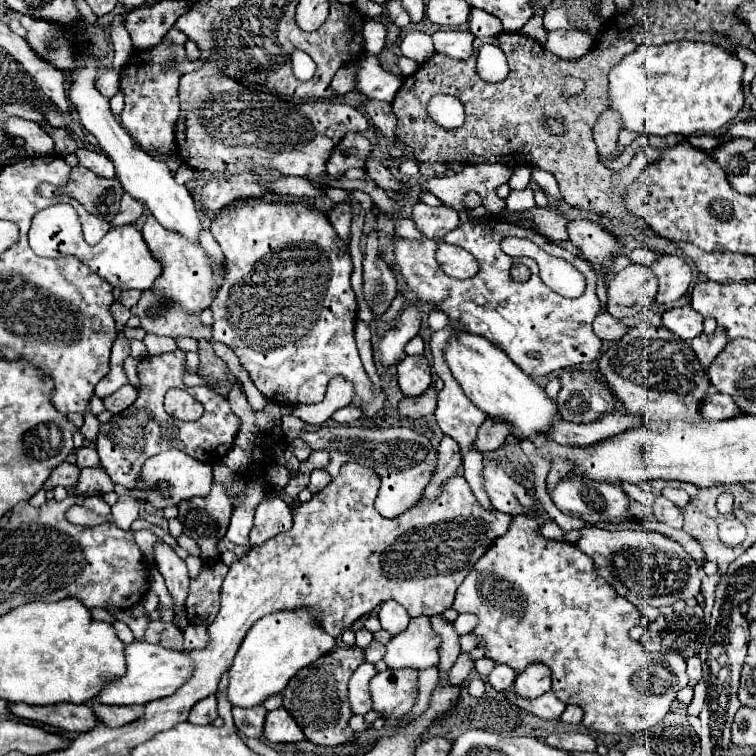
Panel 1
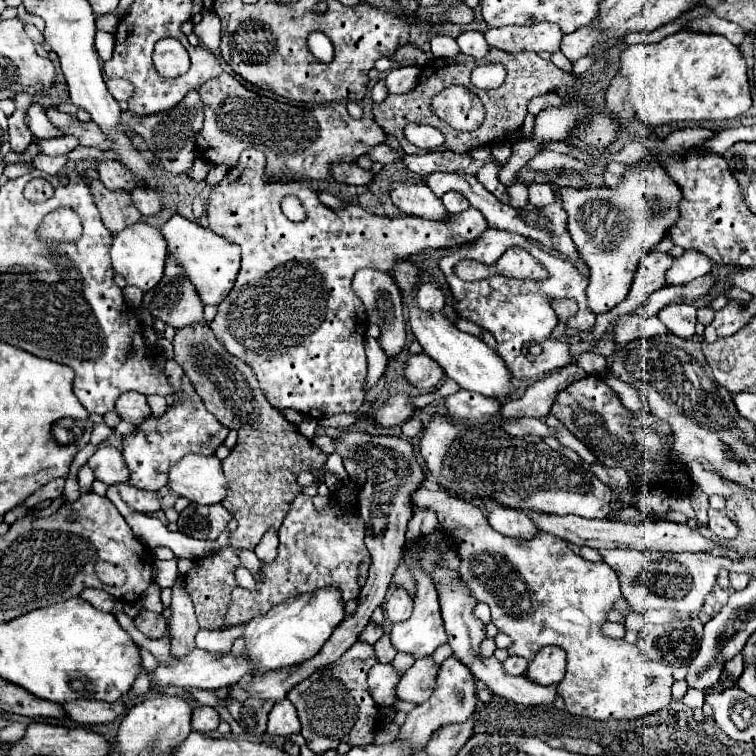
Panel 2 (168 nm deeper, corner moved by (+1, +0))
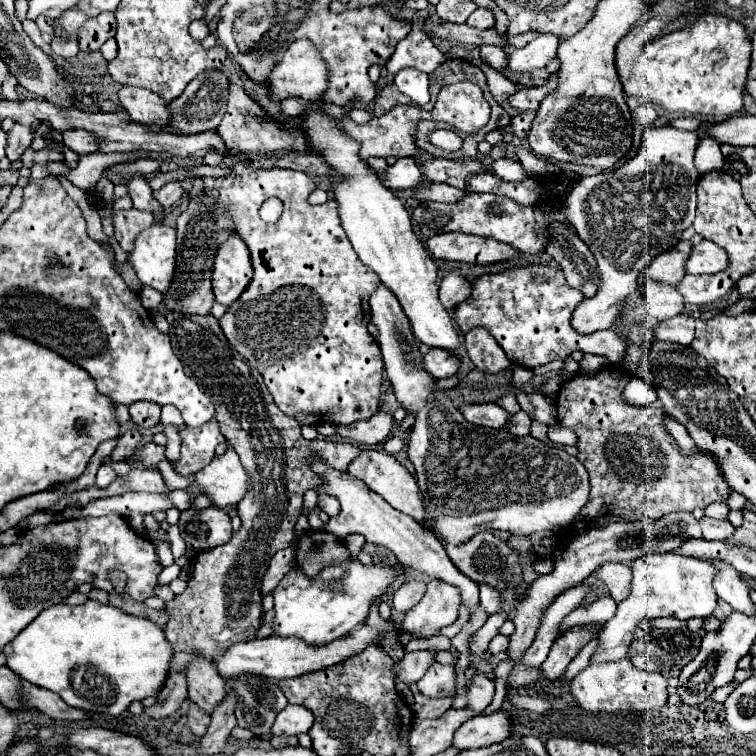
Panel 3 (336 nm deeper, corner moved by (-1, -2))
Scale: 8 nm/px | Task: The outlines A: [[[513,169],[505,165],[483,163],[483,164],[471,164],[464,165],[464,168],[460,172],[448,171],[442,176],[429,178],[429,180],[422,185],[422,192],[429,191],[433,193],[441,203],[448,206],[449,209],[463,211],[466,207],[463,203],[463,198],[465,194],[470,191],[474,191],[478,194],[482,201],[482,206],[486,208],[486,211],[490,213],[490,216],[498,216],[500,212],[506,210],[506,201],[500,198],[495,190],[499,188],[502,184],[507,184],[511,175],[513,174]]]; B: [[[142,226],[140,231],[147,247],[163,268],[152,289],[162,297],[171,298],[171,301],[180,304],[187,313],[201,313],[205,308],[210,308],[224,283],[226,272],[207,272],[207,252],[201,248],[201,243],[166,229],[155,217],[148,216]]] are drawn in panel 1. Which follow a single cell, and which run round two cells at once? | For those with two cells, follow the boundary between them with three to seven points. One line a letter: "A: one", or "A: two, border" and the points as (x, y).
A: one
B: one

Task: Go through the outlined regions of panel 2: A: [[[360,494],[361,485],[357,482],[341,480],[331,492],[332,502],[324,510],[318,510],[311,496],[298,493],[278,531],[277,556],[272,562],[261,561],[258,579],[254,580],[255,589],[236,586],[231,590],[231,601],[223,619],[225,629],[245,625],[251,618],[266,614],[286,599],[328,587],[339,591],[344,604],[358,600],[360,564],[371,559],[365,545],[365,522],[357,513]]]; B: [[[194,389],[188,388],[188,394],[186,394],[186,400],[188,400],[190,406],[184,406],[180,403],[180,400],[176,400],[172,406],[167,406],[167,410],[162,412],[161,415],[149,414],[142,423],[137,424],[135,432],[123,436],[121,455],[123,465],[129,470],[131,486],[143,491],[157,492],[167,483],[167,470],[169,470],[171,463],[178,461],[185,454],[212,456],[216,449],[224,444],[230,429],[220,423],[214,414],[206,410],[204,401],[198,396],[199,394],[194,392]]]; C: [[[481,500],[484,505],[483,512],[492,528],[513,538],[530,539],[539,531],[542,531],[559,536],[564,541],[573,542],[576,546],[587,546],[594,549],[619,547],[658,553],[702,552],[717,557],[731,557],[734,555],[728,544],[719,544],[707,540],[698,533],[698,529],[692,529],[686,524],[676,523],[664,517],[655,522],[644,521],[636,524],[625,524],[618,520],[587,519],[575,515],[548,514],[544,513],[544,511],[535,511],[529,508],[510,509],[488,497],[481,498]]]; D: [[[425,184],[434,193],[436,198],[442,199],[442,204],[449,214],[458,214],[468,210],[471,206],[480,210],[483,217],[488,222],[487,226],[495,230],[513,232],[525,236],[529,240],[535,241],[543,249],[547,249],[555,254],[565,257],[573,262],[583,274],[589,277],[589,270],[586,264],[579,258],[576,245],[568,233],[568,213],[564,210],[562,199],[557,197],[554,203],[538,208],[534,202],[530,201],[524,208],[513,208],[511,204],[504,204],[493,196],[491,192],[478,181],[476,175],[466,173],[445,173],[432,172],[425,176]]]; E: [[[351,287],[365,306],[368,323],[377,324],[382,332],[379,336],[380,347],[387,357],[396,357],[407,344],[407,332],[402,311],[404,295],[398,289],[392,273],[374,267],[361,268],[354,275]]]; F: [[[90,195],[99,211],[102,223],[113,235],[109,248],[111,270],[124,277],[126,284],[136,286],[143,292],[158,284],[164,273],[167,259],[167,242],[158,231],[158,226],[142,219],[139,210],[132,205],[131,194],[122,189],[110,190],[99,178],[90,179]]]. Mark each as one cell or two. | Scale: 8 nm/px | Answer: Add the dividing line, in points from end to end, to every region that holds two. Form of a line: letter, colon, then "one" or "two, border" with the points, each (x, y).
A: one
B: one
C: two, border (518, 508), (517, 510), (526, 516), (539, 530)
D: two, border (442, 198), (441, 196), (446, 191), (458, 190), (470, 206)
E: one
F: two, border (143, 219), (127, 225), (113, 235)

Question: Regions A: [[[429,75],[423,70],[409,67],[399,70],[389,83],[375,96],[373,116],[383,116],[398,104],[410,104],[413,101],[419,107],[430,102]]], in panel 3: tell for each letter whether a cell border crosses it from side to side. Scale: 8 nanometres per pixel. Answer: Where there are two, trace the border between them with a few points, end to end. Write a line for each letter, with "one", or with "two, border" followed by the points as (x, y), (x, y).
A: two, border (390, 79), (400, 90), (411, 100)

